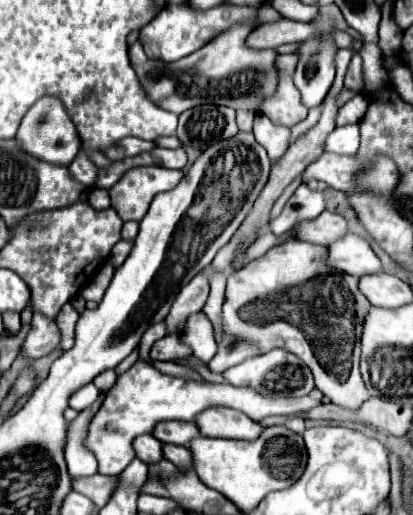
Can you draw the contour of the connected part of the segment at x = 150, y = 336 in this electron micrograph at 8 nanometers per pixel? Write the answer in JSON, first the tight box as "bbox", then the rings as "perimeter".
{"bbox":[138,321,167,363],"perimeter":[[[164,321],[160,323],[154,323],[150,325],[144,332],[140,341],[140,347],[138,347],[138,353],[140,353],[140,359],[146,361],[146,363],[152,363],[152,359],[149,357],[150,349],[154,342],[167,335],[167,328]]]}

